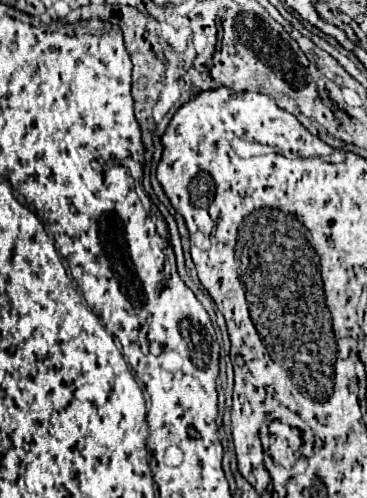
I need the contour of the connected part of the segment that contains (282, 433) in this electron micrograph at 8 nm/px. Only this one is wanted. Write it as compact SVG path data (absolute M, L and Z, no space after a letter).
M280 420L270 422L270 446L268 452L274 460L274 464L280 466L294 466L294 454L300 446L302 432L298 428L292 428Z

